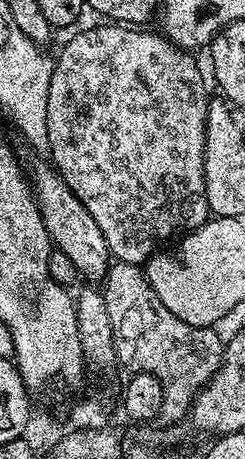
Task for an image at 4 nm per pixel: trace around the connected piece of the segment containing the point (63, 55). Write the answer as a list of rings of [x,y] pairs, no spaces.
[[[114,21],[100,22],[100,27],[91,27],[88,31],[76,30],[71,40],[60,49],[55,59],[53,77],[49,81],[49,152],[50,162],[55,170],[64,179],[69,189],[88,209],[93,220],[101,227],[104,233],[105,245],[109,245],[112,256],[120,263],[146,264],[152,255],[160,250],[159,247],[166,239],[182,237],[188,231],[196,231],[207,222],[207,194],[205,193],[205,133],[207,132],[207,104],[209,94],[203,84],[203,75],[195,64],[194,54],[184,48],[176,47],[162,34],[154,35],[147,29],[136,29],[131,25],[120,25]]]

